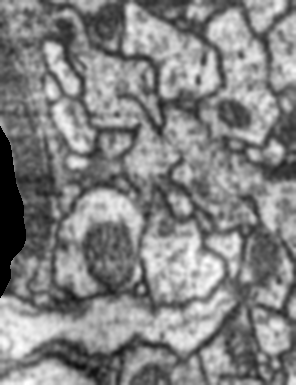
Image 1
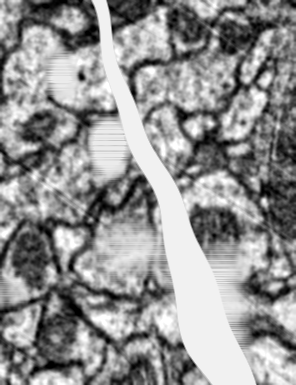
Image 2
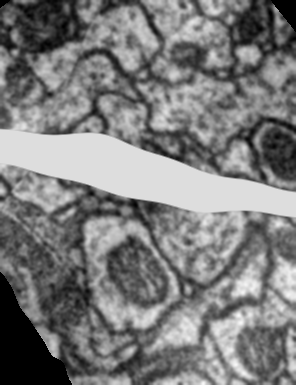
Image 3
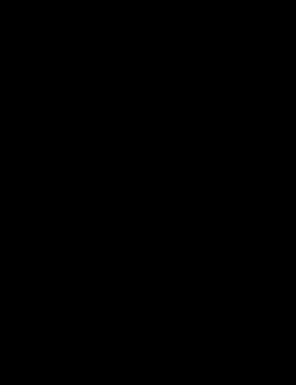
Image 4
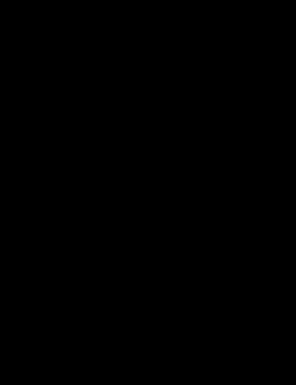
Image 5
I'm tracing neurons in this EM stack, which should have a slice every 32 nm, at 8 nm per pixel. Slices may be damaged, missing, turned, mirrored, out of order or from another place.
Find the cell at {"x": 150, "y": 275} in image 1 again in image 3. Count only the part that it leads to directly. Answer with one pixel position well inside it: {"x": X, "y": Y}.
{"x": 201, "y": 243}

